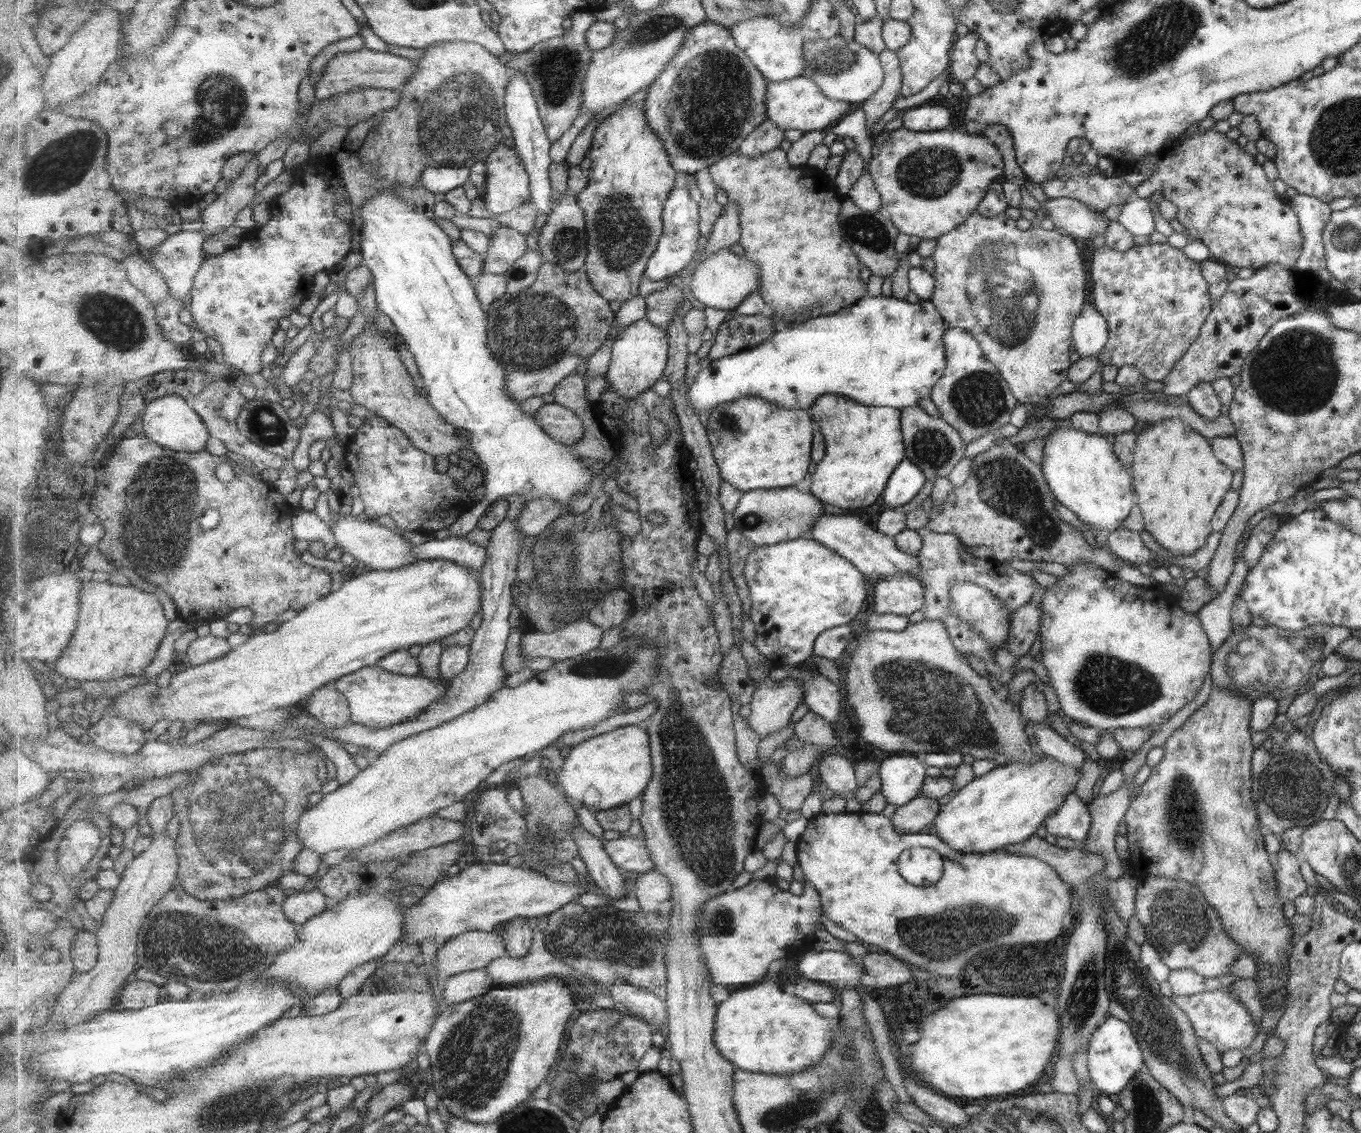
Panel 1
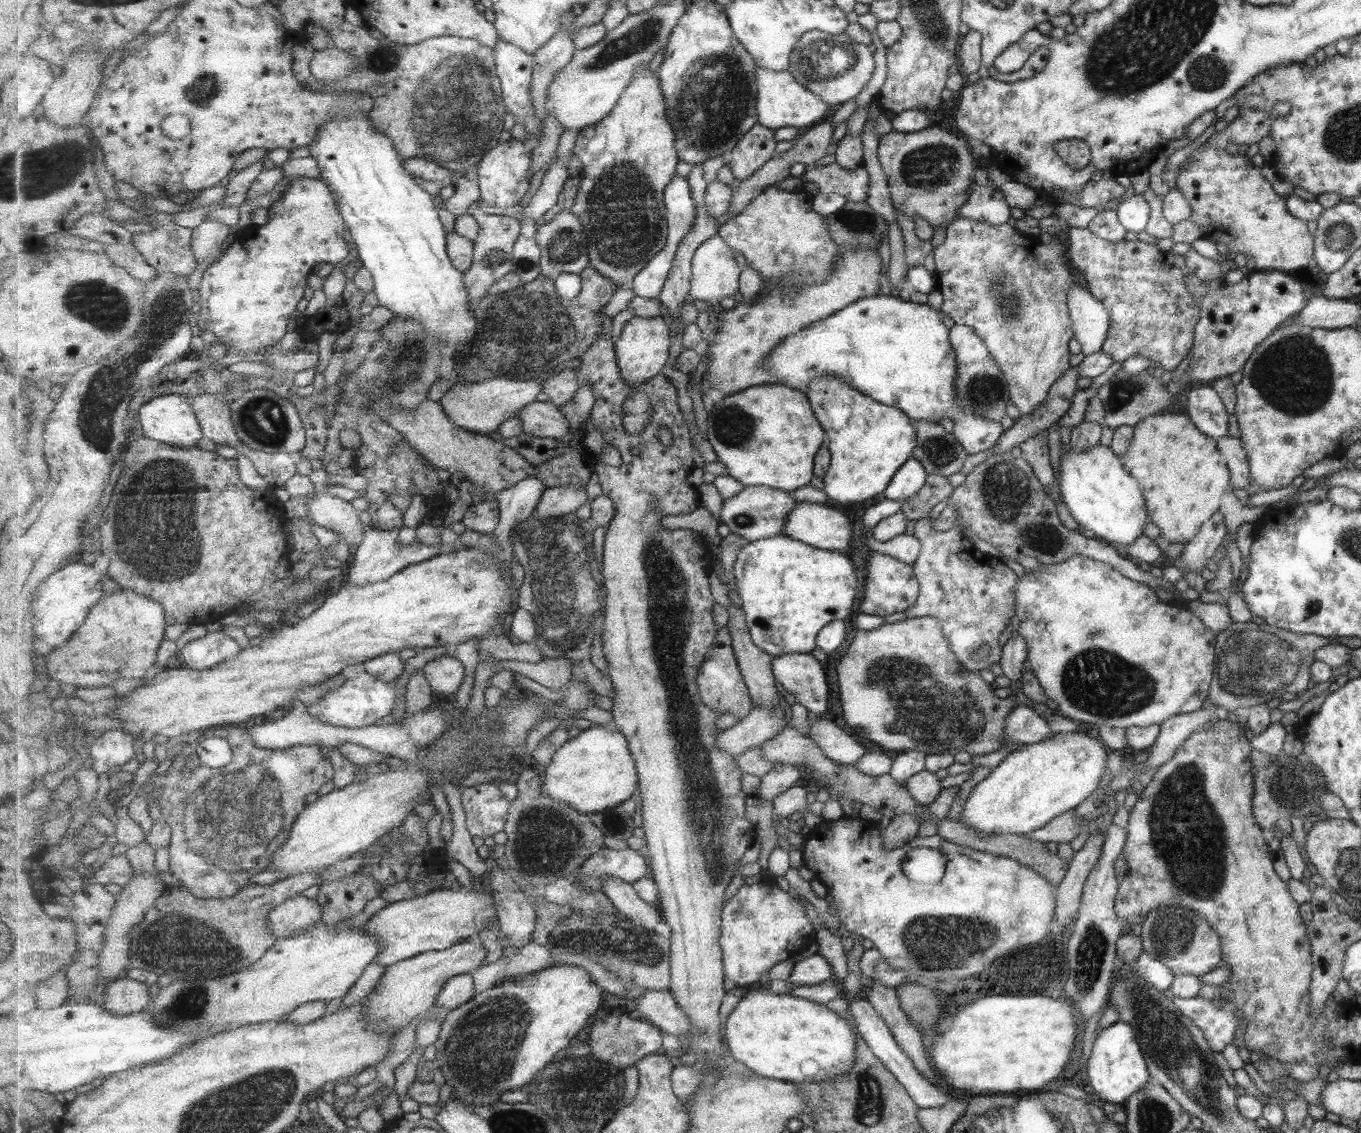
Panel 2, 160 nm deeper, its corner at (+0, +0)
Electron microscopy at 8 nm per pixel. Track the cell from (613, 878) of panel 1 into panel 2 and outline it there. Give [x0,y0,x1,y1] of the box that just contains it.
[600,878,663,930]

